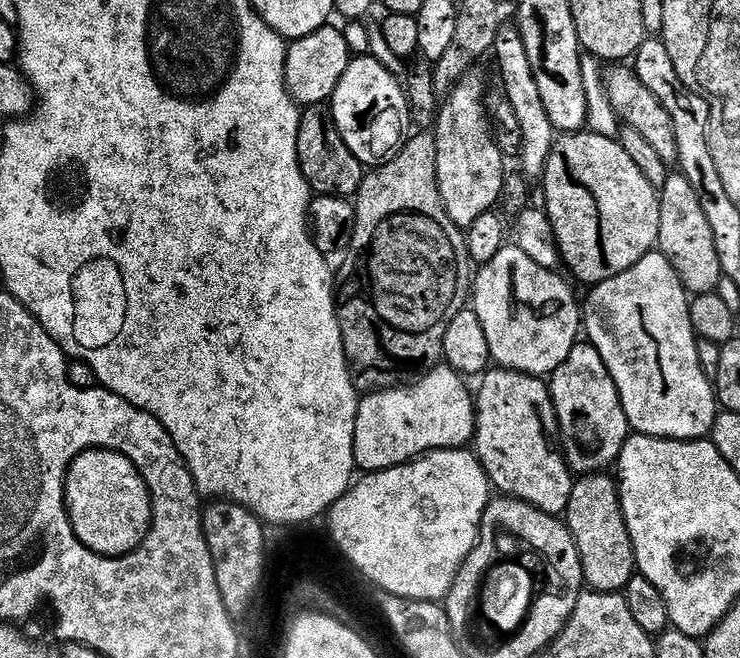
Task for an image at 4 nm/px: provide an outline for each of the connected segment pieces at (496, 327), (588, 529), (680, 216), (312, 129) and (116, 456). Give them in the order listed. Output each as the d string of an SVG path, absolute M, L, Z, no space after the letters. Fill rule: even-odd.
M517 246L499 249L498 258L485 263L476 276L476 304L474 311L486 341L489 342L491 363L512 372L524 372L527 376L551 377L553 372L570 358L582 336L582 304L572 293L572 288L556 270L544 269L527 257Z
M588 474L577 479L568 503L566 523L580 551L584 578L589 589L598 592L620 592L638 572L638 557L632 548L632 538L624 521L620 490L608 474Z
M672 184L664 196L666 211L661 213L662 225L658 232L657 247L674 266L684 288L694 296L715 293L724 280L721 260L718 258L716 239L706 220L705 212L696 195L691 191L680 192ZM667 198L667 200L666 200ZM669 210L669 212L668 212Z
M320 108L303 113L298 136L299 164L303 176L313 191L321 197L352 198L365 178L366 170L358 158L350 152L340 136L331 115Z
M92 449L76 456L64 484L72 532L91 552L120 559L139 551L152 528L152 495L137 467L116 451Z

